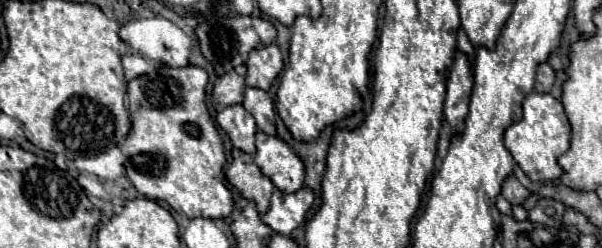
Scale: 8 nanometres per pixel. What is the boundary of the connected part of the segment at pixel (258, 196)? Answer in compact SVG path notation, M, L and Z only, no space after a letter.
M237 151L235 159L231 163L231 167L227 169L227 179L229 183L233 183L239 193L245 199L253 199L257 203L259 213L265 213L271 201L271 193L273 193L273 183L267 175L261 173L261 169L255 165L253 155Z

